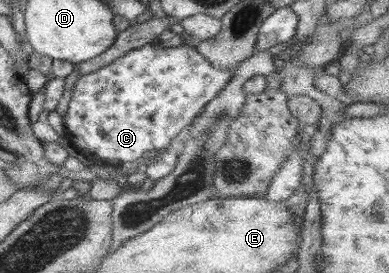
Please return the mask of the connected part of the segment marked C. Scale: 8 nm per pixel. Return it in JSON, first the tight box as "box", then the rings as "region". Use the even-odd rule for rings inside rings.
{"box":[65,43,233,168],"region":[[[149,43],[130,50],[111,64],[103,65],[97,72],[77,78],[65,115],[68,142],[73,148],[80,148],[81,154],[99,163],[111,164],[114,168],[121,168],[124,162],[141,161],[155,149],[161,152],[170,147],[173,138],[229,84],[233,69],[219,69],[211,65],[192,44],[163,47]]]}

